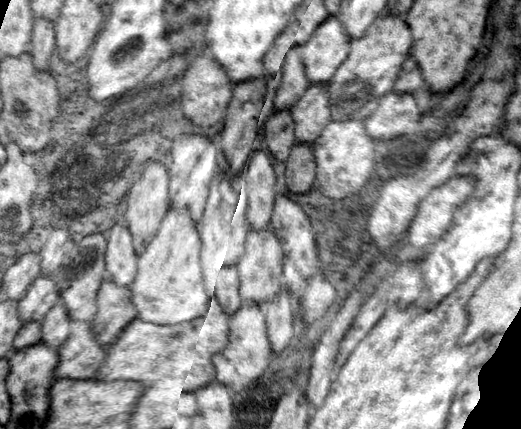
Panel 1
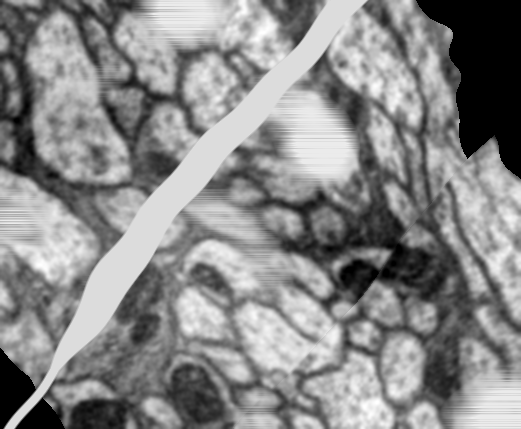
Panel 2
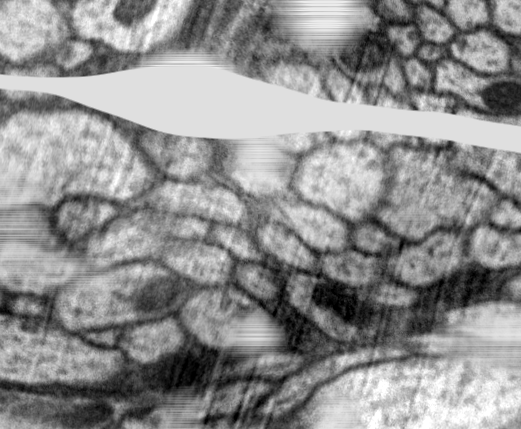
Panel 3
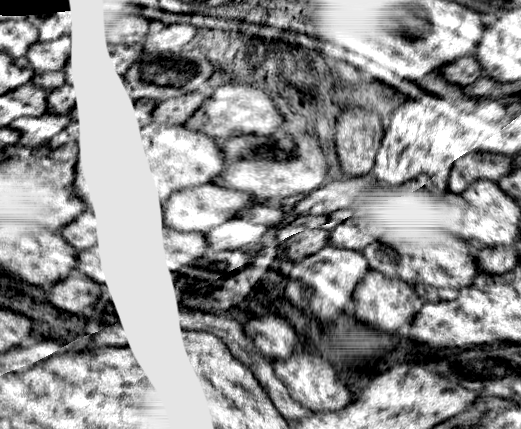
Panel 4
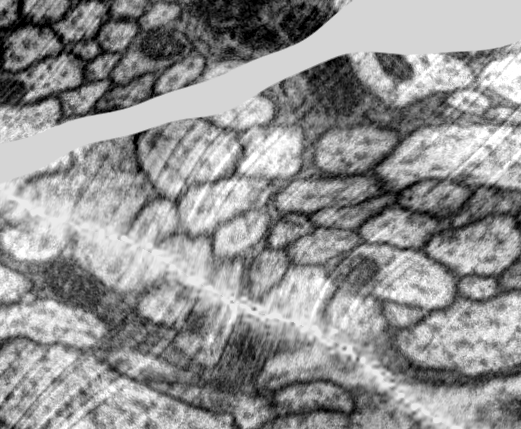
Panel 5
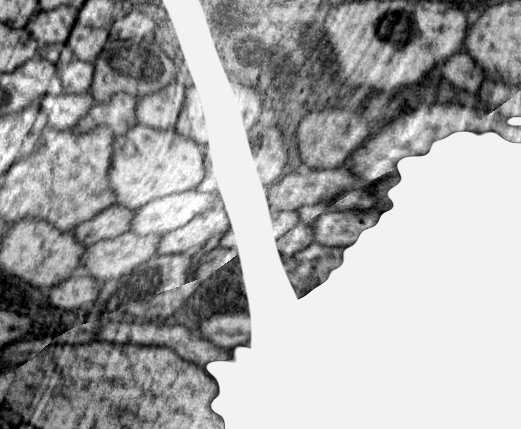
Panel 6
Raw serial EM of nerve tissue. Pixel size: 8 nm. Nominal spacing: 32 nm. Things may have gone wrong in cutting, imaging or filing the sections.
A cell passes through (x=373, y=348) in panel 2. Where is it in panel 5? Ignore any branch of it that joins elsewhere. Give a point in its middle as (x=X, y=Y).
(x=159, y=218)

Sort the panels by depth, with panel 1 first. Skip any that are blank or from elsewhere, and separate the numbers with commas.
1, 5, 3, 6, 4, 2

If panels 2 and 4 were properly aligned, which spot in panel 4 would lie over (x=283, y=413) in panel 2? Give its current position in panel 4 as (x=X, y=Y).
(x=61, y=116)

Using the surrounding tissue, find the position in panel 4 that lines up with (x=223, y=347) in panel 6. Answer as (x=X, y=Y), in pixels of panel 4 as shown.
(x=270, y=355)

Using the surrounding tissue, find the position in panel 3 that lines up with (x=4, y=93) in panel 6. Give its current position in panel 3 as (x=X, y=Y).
(x=490, y=94)

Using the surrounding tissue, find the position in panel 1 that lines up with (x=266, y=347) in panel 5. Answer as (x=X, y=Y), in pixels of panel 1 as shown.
(x=355, y=230)

